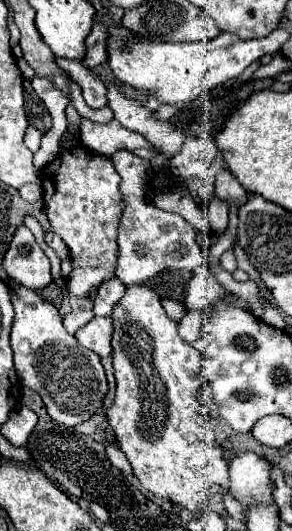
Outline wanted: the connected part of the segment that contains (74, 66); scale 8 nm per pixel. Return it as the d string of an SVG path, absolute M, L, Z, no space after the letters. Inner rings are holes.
M55 58L55 62L57 62L59 68L63 68L83 88L83 98L85 98L85 102L87 102L89 108L99 110L99 108L107 106L105 86L103 86L103 82L89 68L85 68L79 60Z

